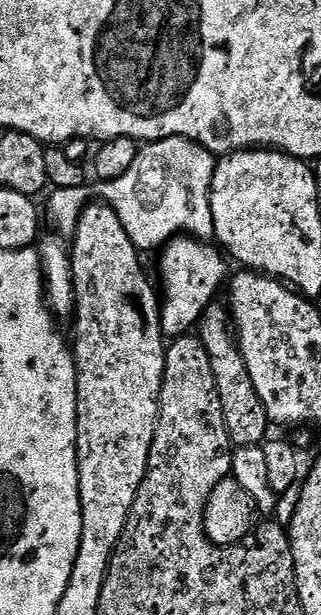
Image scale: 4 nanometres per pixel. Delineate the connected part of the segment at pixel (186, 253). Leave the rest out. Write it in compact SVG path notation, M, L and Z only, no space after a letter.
M193 236L171 238L161 247L160 253L162 253L162 286L160 282L162 333L176 339L189 335L201 322L202 313L217 299L214 297L217 296L218 289L221 286L223 289L228 278L227 259L220 253L217 245Z

